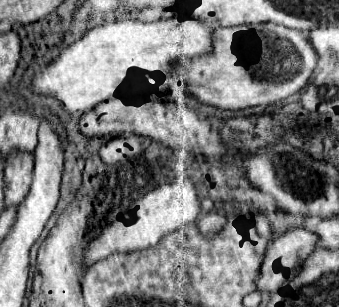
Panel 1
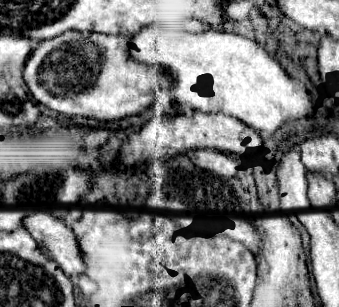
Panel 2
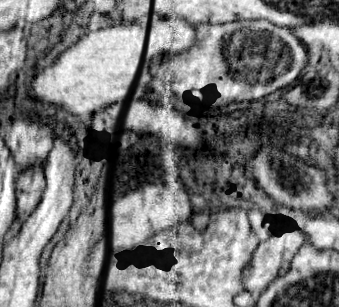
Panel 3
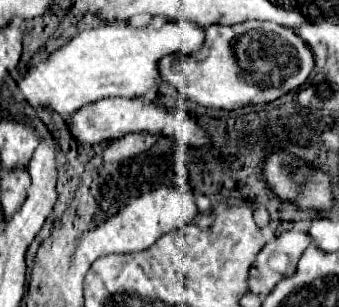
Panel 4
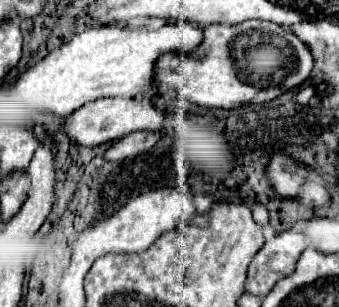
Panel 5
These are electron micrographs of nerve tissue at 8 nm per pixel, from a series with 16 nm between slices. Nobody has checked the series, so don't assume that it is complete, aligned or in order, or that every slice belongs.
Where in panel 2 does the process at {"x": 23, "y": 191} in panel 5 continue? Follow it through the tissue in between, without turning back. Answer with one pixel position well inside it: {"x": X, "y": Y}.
{"x": 321, "y": 193}

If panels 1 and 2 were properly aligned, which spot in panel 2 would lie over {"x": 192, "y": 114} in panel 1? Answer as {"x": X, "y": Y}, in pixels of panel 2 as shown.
{"x": 146, "y": 125}

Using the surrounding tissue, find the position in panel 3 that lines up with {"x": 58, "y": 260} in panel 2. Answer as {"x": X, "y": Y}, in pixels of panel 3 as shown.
{"x": 272, "y": 277}

